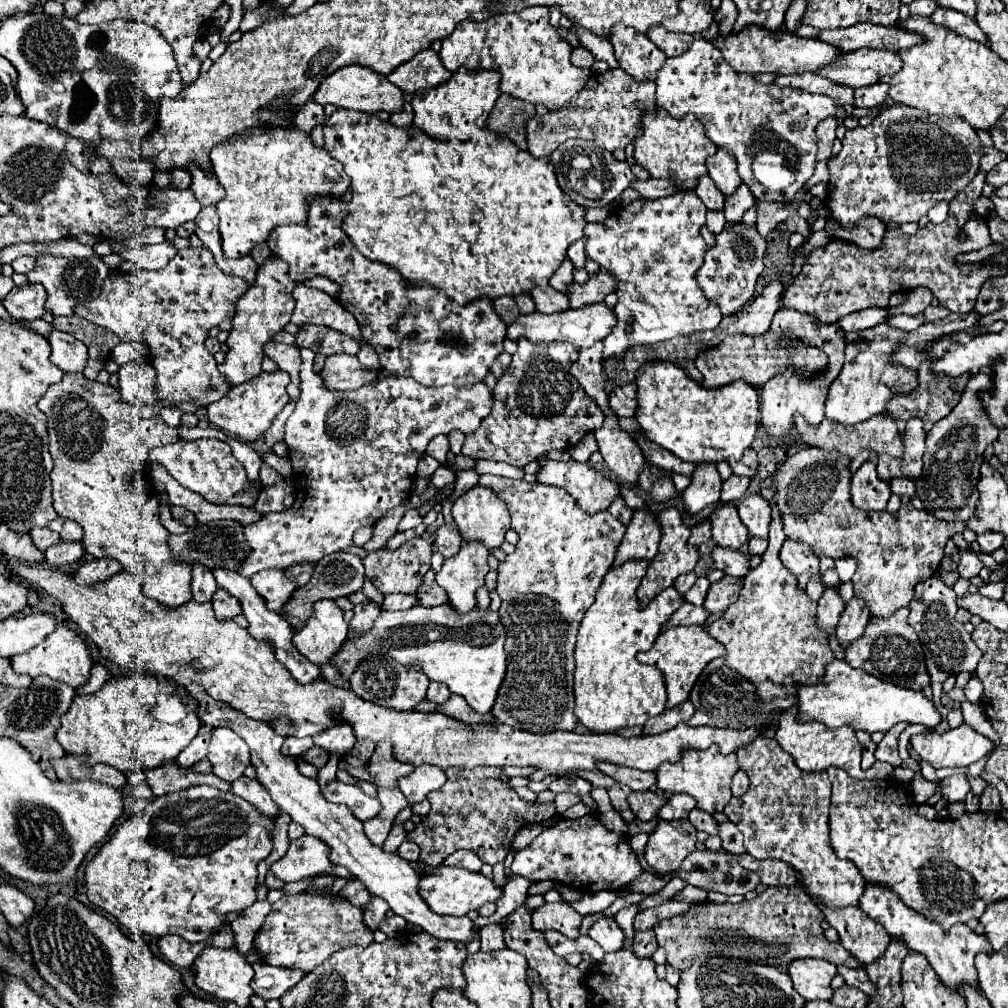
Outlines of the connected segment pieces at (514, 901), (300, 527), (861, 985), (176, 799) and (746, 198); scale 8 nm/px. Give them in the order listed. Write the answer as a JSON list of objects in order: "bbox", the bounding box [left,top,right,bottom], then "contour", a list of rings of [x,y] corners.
[{"bbox":[474,849,531,928],"contour":[[[511,849],[504,860],[504,872],[509,877],[508,883],[503,888],[503,895],[496,902],[496,912],[489,918],[479,917],[474,920],[477,928],[481,928],[491,923],[500,923],[507,915],[511,914],[521,903],[523,903],[528,895],[528,888],[531,882],[528,879],[513,874],[510,869],[514,860],[515,850]]]},{"bbox":[239,349,493,577],"contour":[[[301,349],[301,359],[301,395],[295,411],[287,419],[283,441],[289,447],[293,481],[305,483],[305,489],[299,489],[293,507],[285,513],[269,513],[261,521],[245,527],[243,535],[251,549],[239,571],[243,577],[251,577],[261,569],[287,569],[293,563],[317,563],[329,553],[347,549],[353,545],[351,537],[359,527],[375,525],[389,509],[401,505],[411,495],[417,461],[425,455],[425,447],[435,435],[447,435],[453,429],[461,433],[475,431],[491,413],[493,397],[485,383],[435,389],[419,385],[411,377],[381,375],[355,391],[329,391],[323,379],[313,371],[315,353]]]},{"bbox":[839,967,875,995],"contour":[[[839,967],[839,975],[845,979],[847,985],[853,985],[857,989],[861,989],[863,993],[871,995],[875,993],[875,983],[871,983],[871,979],[867,977],[867,973],[863,969],[849,969],[849,967]]]},{"bbox":[85,785,273,943],"contour":[[[197,785],[155,797],[139,815],[117,827],[115,835],[89,861],[85,869],[87,897],[137,935],[141,931],[157,937],[179,935],[189,943],[207,941],[227,925],[227,913],[239,913],[257,901],[257,863],[271,853],[271,827],[273,819],[259,815],[251,803],[215,787]]]},{"bbox":[723,183,755,221],"contour":[[[741,183],[733,195],[725,197],[725,209],[723,209],[725,219],[727,219],[727,221],[741,221],[743,213],[745,213],[753,203],[755,203],[753,193],[749,191],[749,187],[745,187],[745,183]]]}]

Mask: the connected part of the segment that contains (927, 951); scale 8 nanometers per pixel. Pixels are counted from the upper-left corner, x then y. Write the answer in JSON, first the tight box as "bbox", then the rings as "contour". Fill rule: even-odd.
{"bbox":[859,883,991,993],"contour":[[[873,883],[865,885],[865,895],[861,897],[859,907],[873,921],[881,923],[889,931],[891,937],[905,941],[909,949],[923,953],[929,959],[935,973],[939,975],[939,979],[945,983],[945,987],[961,993],[963,991],[961,985],[969,983],[971,987],[979,989],[977,969],[975,969],[973,959],[979,951],[991,951],[985,935],[969,929],[967,925],[953,925],[951,929],[941,929],[937,923],[925,919],[923,915],[917,915],[917,911],[913,911],[911,907],[905,907],[905,903],[901,903],[901,899],[897,899],[897,895],[893,895],[893,891],[885,891],[885,887],[873,887]]]}

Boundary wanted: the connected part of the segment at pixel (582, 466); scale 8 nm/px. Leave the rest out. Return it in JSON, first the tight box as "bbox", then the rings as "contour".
{"bbox":[537,457,619,515],"contour":[[[547,457],[539,459],[539,463],[541,469],[537,473],[537,481],[563,487],[589,515],[607,509],[619,495],[619,483],[595,471],[587,463],[577,463],[573,459],[555,461]]]}

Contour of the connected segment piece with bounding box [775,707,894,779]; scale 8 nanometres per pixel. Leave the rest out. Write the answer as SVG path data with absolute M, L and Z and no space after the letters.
M793 707L787 709L785 715L781 715L781 723L777 723L775 739L783 751L793 755L801 771L825 771L829 767L841 767L851 777L857 777L857 779L892 779L894 777L894 767L881 761L868 771L861 769L861 743L857 741L855 731L851 727L827 731L823 723L797 723L797 711L793 711Z

